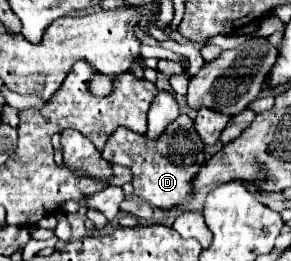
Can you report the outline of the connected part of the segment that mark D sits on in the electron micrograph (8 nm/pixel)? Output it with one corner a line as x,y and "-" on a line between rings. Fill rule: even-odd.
181,115
175,123
171,123
157,141
125,127
117,129
109,137
103,157
115,165
129,167
133,171
135,195
143,201
149,201
157,209
173,209
187,203
195,193
191,181
195,179
195,173
199,173
199,165
205,161
203,141
199,139
197,131
193,129
193,121
187,115

